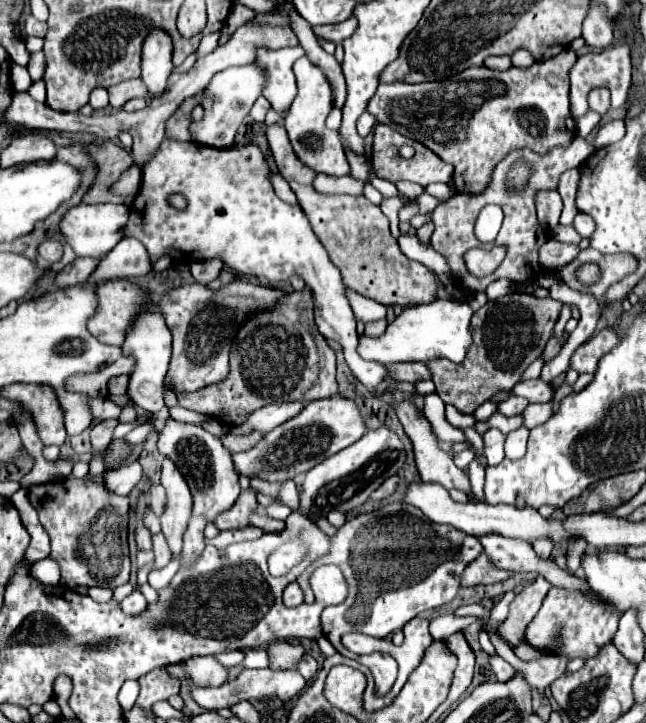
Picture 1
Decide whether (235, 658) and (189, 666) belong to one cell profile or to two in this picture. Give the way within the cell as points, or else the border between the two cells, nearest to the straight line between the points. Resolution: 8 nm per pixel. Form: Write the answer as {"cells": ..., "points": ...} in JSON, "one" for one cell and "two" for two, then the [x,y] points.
{"cells":"two","points":[[213,656],[215,657],[215,659],[218,659],[218,661],[220,661],[225,667],[228,667],[228,681]]}

